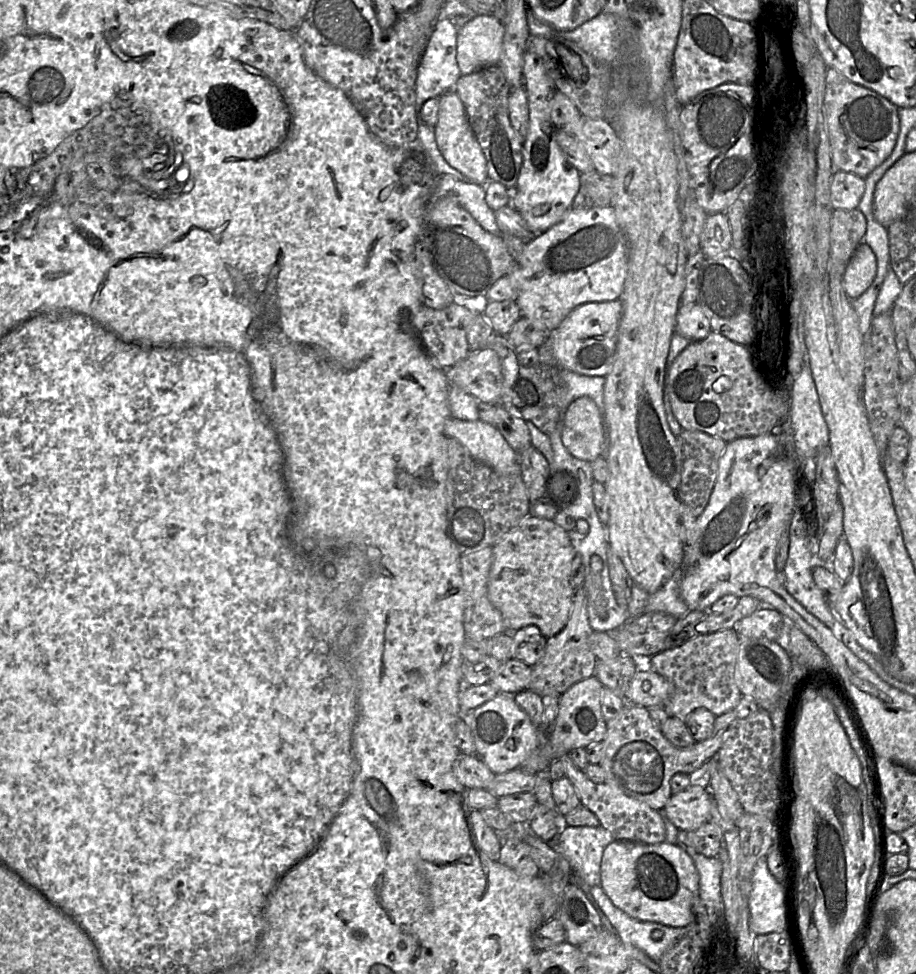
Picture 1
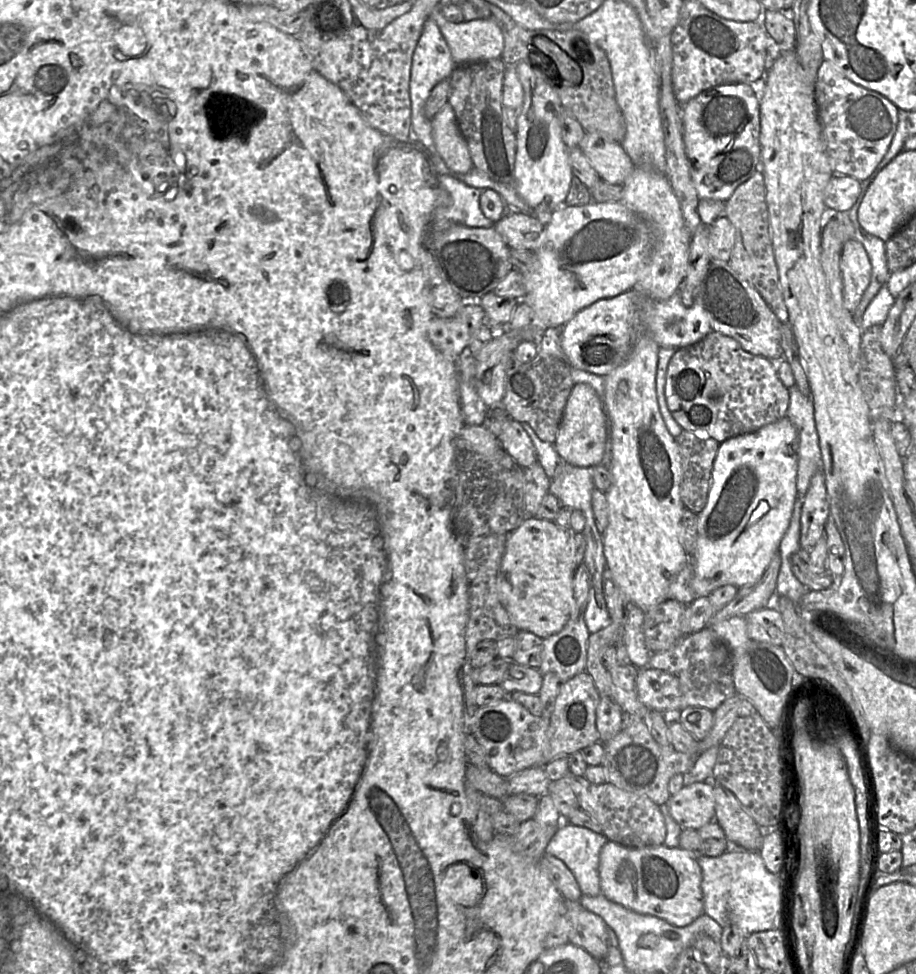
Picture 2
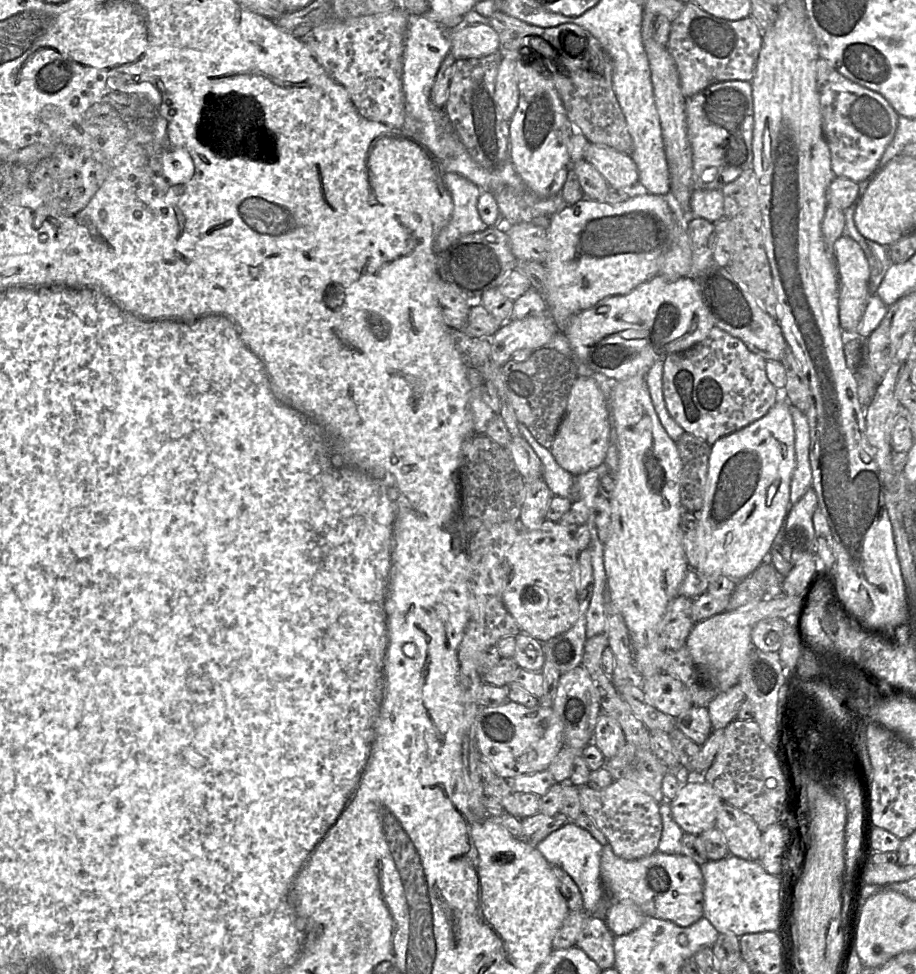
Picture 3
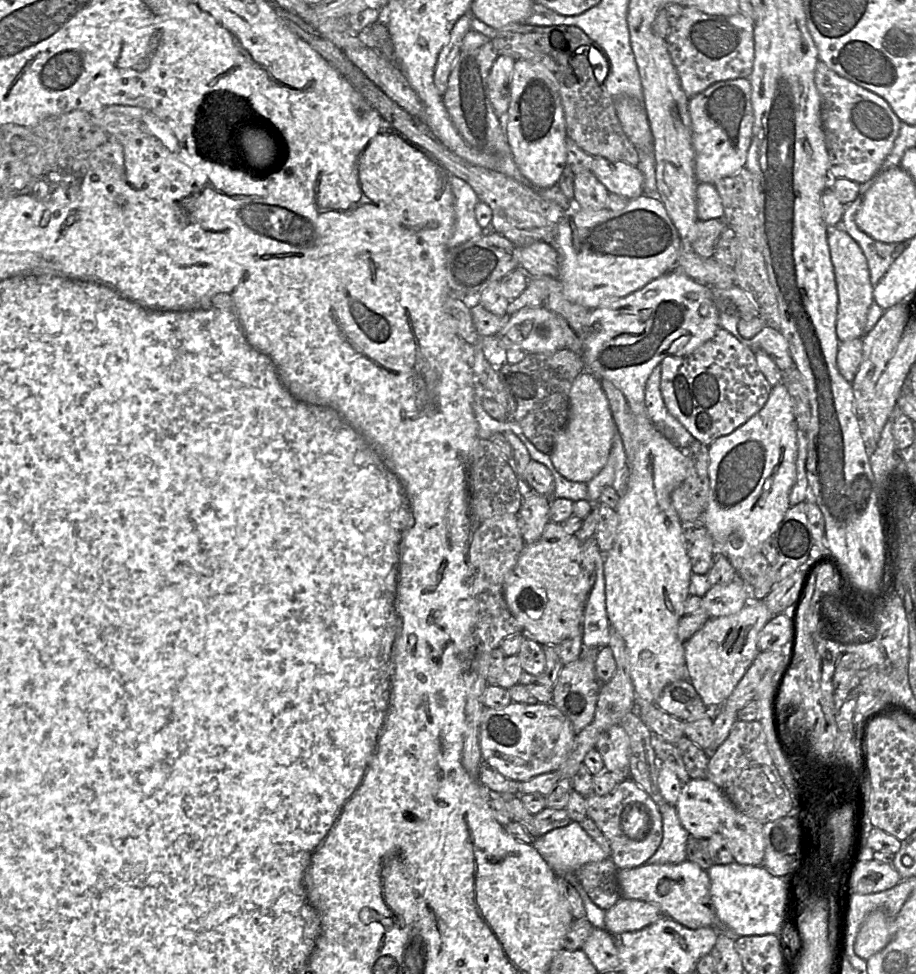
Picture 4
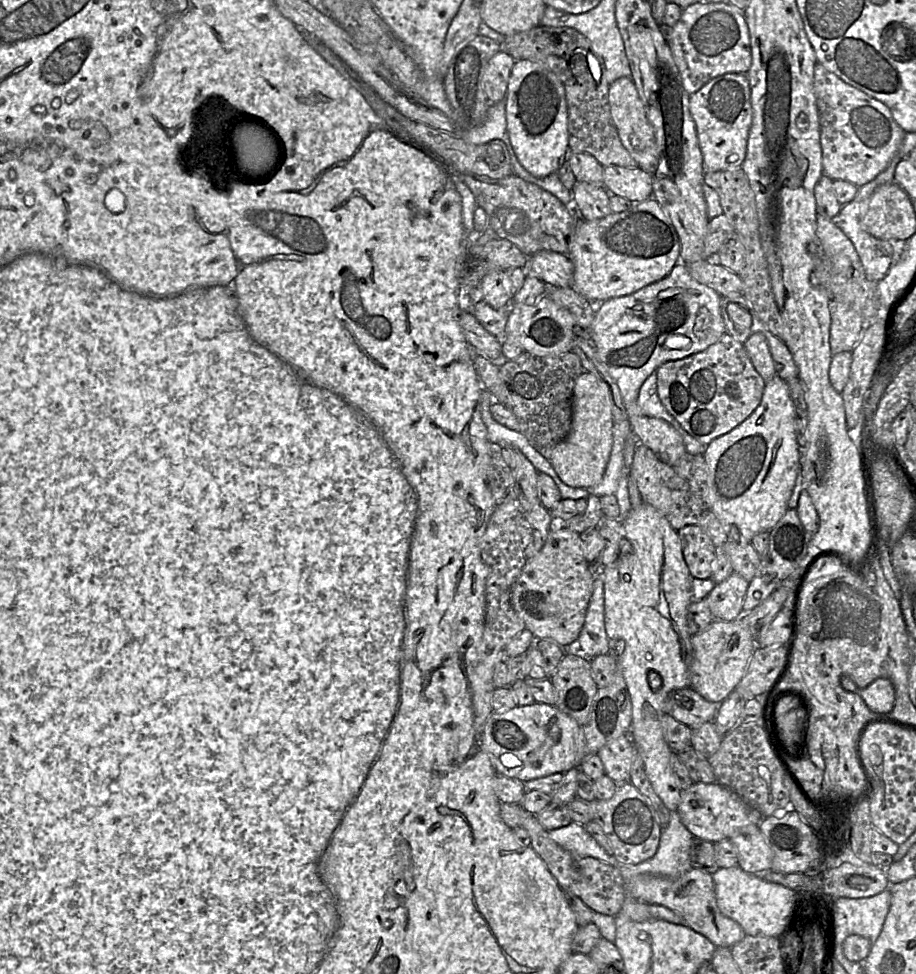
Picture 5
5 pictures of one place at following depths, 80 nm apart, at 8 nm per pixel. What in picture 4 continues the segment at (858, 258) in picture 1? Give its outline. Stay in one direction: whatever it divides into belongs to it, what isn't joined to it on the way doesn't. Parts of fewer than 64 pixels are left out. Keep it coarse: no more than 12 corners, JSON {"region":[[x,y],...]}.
{"region":[[840,226],[827,242],[840,342],[862,338],[873,286],[862,249]]}

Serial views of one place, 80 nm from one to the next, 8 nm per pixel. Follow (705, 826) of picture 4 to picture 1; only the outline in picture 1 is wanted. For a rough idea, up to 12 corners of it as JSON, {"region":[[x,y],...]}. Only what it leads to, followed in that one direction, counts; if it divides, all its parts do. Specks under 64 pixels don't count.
{"region":[[689,786],[665,805],[679,829],[695,831],[710,820],[712,796]]}

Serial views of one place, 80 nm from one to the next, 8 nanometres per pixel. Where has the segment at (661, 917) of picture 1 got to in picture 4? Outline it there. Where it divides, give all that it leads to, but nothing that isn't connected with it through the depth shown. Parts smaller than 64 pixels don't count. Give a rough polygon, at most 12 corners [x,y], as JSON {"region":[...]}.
{"region":[[689,860],[619,869],[621,898],[690,929],[724,927],[707,871]]}

